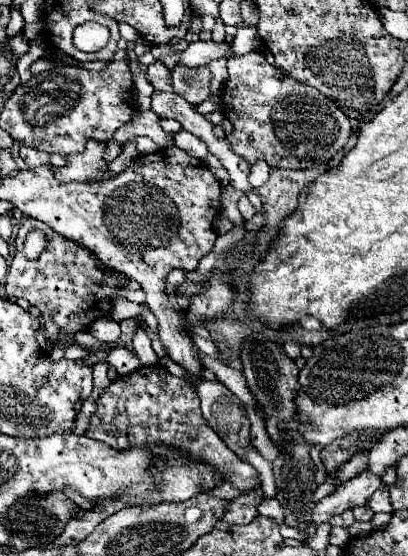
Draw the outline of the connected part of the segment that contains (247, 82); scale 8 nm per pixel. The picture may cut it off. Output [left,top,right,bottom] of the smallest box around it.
[223,52,351,170]

